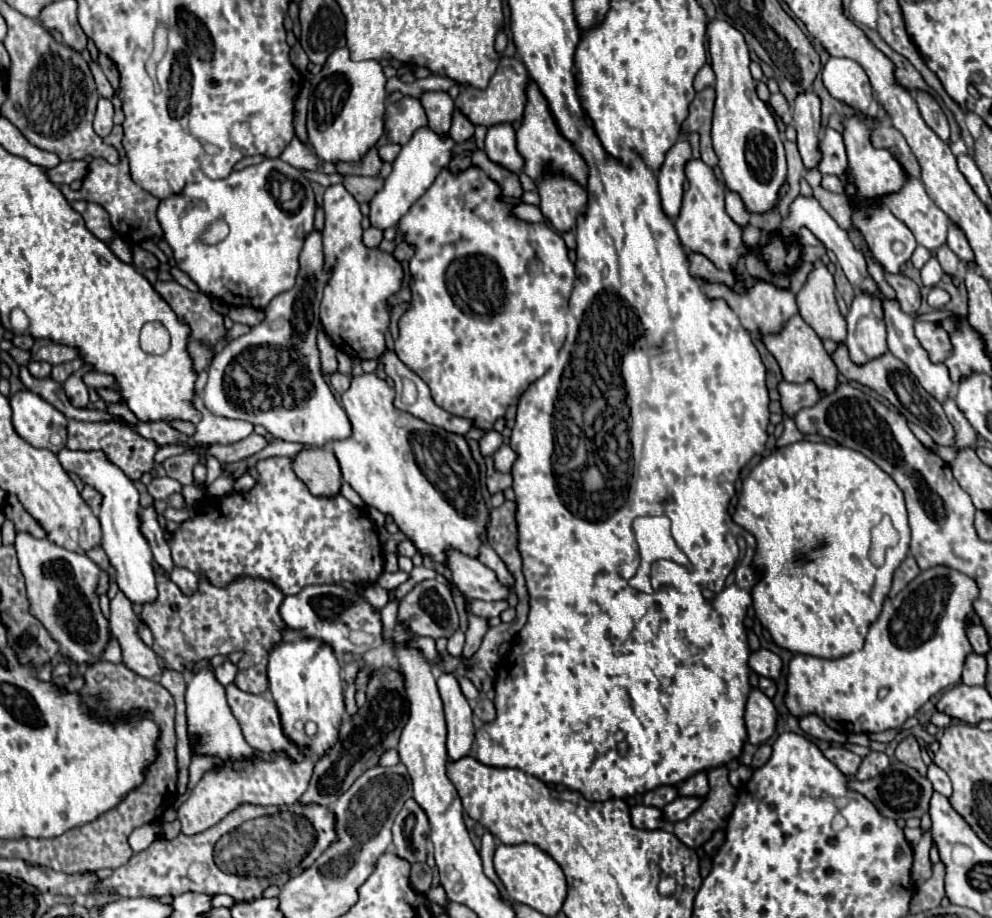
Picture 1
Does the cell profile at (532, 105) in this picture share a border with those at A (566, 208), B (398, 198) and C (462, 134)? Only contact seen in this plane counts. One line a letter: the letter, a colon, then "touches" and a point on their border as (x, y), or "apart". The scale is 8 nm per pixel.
A: touches (570, 179)
B: apart
C: apart

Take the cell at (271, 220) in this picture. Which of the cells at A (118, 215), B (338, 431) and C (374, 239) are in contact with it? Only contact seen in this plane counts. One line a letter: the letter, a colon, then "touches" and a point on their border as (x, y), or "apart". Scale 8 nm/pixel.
A: touches (158, 220)
B: touches (297, 271)
C: apart

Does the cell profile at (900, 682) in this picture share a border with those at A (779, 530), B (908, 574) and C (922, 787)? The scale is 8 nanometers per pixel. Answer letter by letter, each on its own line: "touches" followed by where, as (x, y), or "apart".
A: touches (850, 652)
B: touches (907, 584)
C: apart

